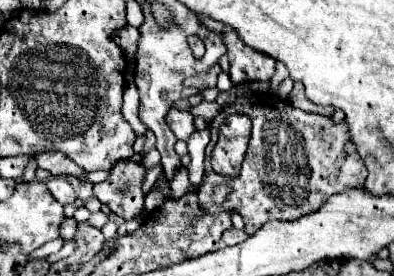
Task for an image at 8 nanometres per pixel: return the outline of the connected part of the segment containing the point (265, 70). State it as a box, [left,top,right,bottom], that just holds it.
[222,30,274,84]

